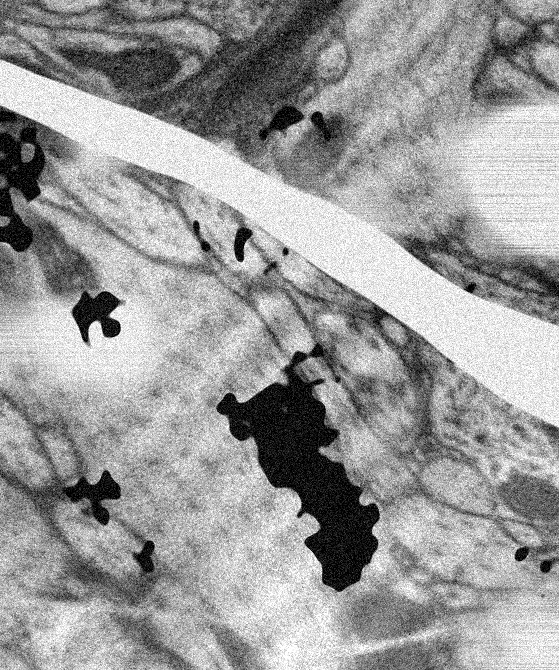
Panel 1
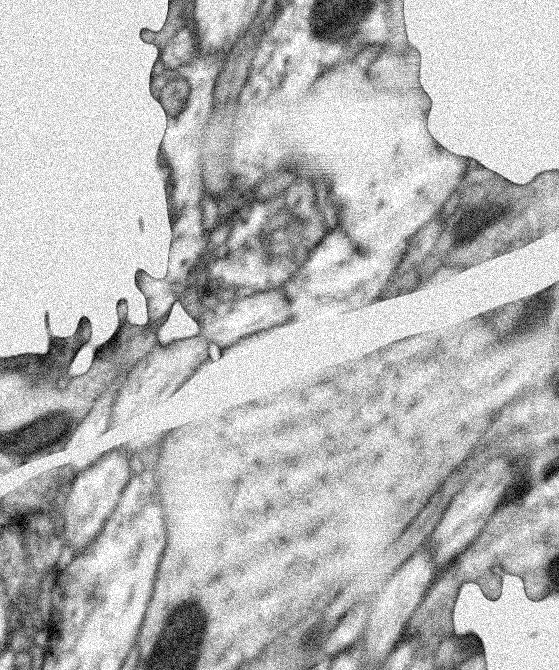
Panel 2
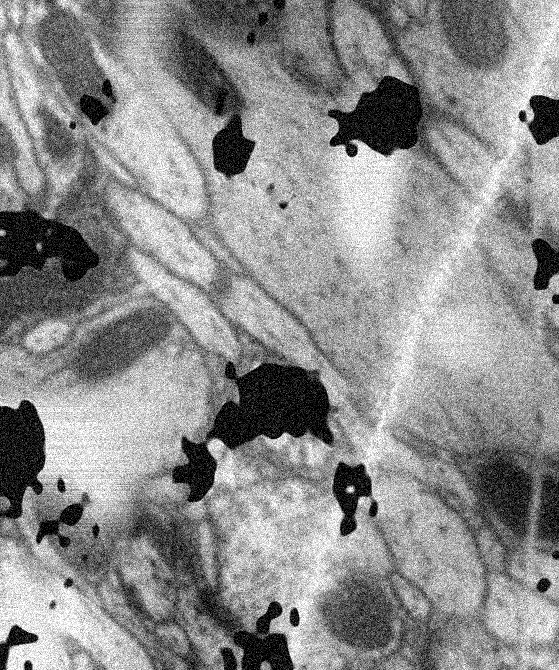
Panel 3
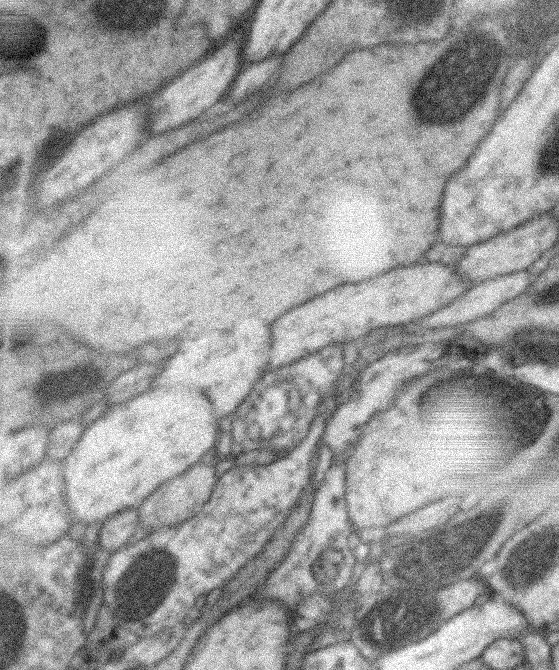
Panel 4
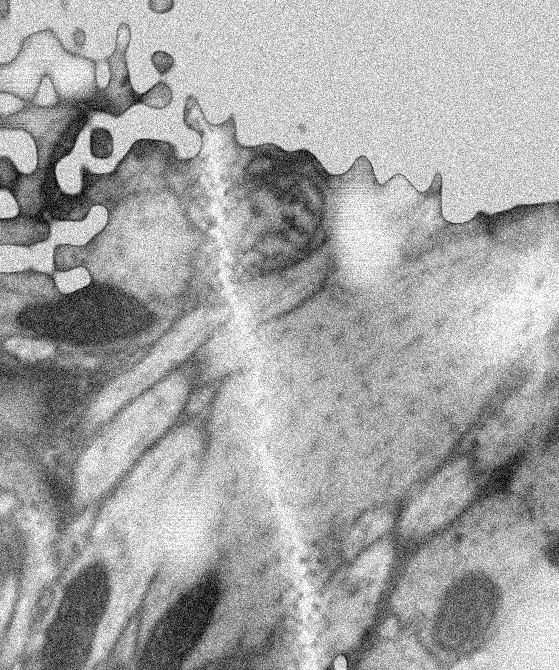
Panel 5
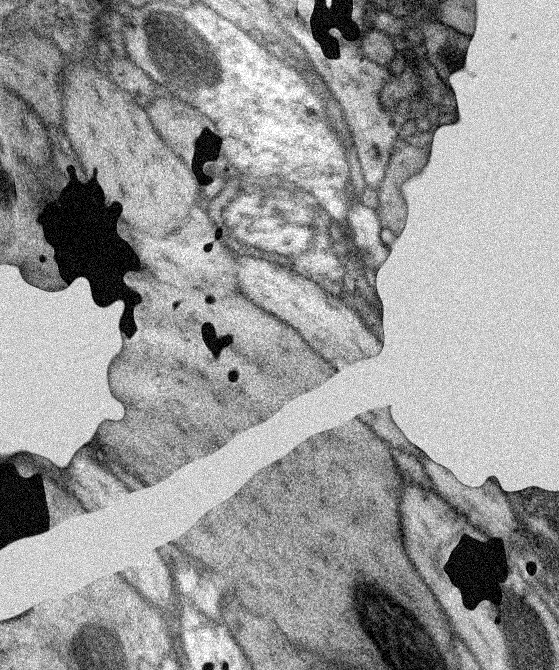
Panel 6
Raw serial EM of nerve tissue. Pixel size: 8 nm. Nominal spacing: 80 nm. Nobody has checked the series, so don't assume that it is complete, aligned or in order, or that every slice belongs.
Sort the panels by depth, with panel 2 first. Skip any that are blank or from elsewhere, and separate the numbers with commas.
2, 4, 6, 5, 3, 1

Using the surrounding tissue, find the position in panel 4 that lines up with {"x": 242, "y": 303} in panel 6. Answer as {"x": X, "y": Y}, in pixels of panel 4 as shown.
{"x": 270, "y": 318}

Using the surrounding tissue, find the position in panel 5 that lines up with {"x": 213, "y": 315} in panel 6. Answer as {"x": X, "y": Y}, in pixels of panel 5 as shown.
{"x": 327, "y": 327}

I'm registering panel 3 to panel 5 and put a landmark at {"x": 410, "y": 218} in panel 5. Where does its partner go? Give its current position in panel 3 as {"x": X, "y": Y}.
{"x": 397, "y": 455}

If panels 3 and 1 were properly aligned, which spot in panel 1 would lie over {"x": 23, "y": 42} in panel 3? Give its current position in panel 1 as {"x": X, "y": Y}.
{"x": 19, "y": 38}

